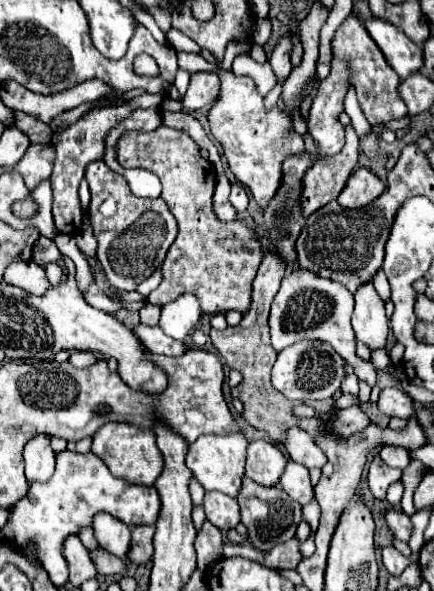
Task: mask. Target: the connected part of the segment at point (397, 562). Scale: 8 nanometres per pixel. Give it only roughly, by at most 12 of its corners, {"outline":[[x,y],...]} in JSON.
{"outline":[[394,546],[382,550],[384,566],[390,574],[402,574],[416,562],[402,556]]}

